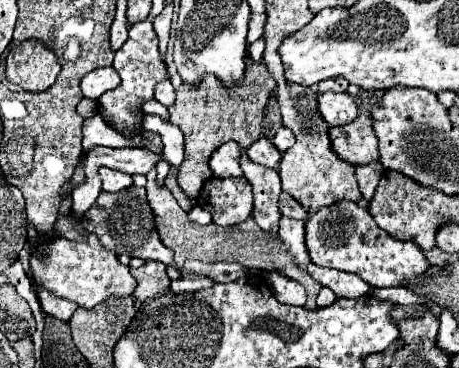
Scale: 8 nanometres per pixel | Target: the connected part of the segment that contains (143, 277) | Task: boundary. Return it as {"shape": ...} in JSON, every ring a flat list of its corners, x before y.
{"shape":[[144,262,144,266,130,270,132,276,138,282,138,288,134,290,134,298,138,302,146,302,148,298,160,296,168,290,170,278,166,276,166,266,158,262]]}

